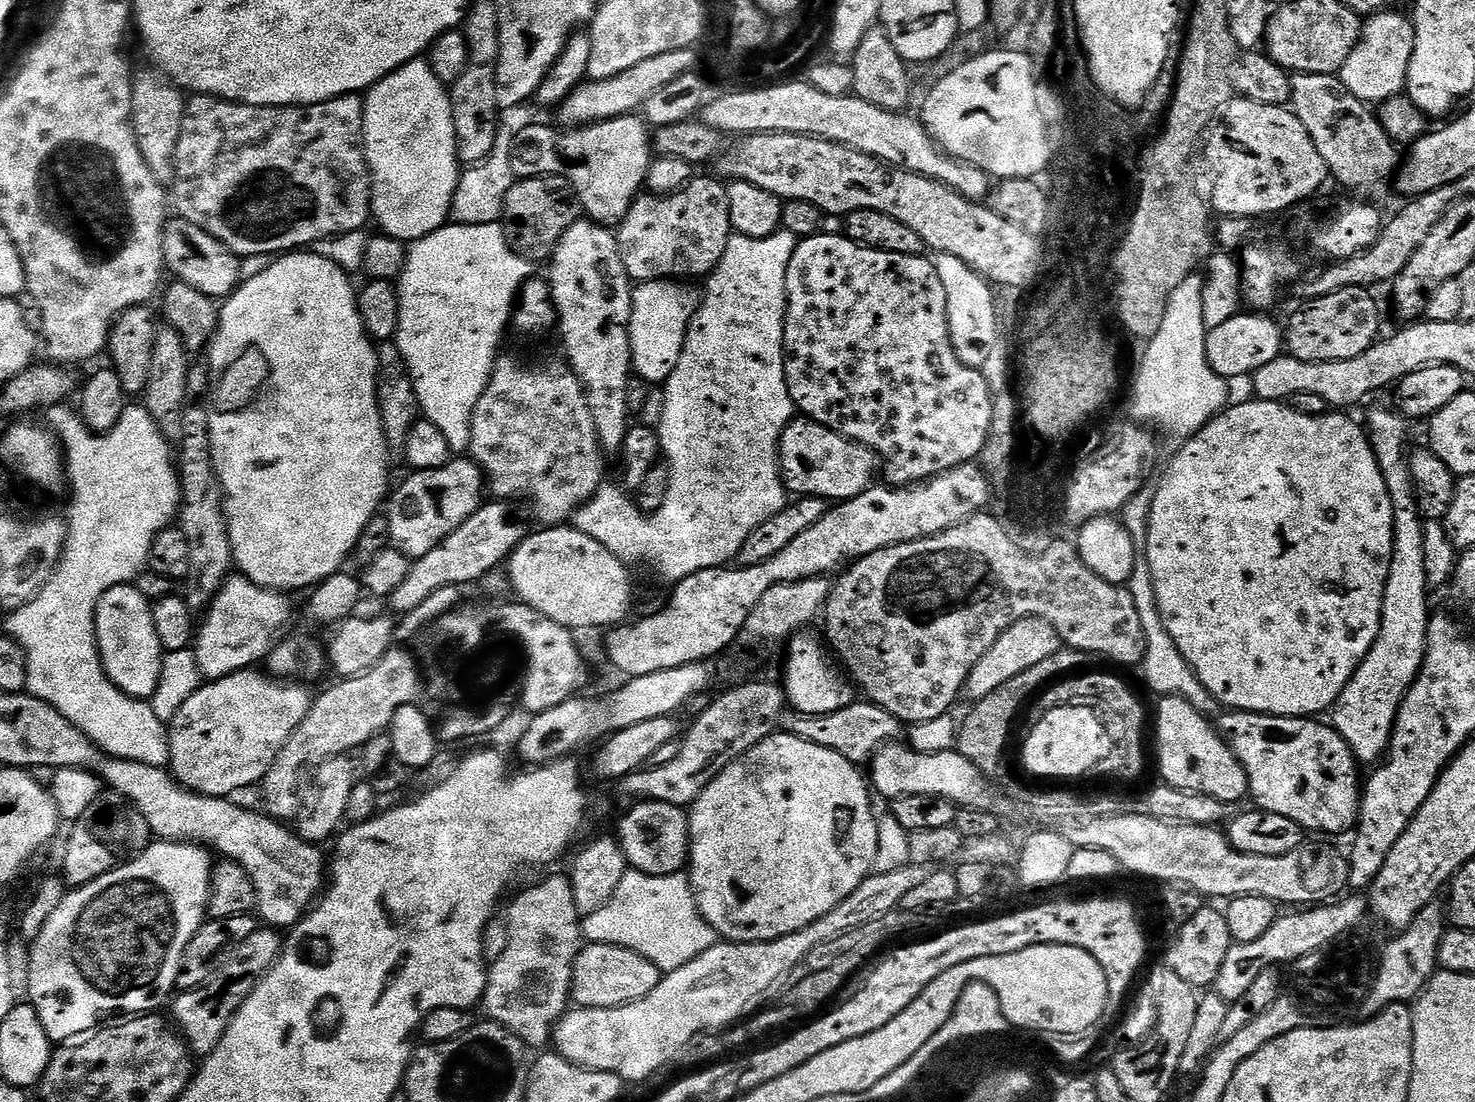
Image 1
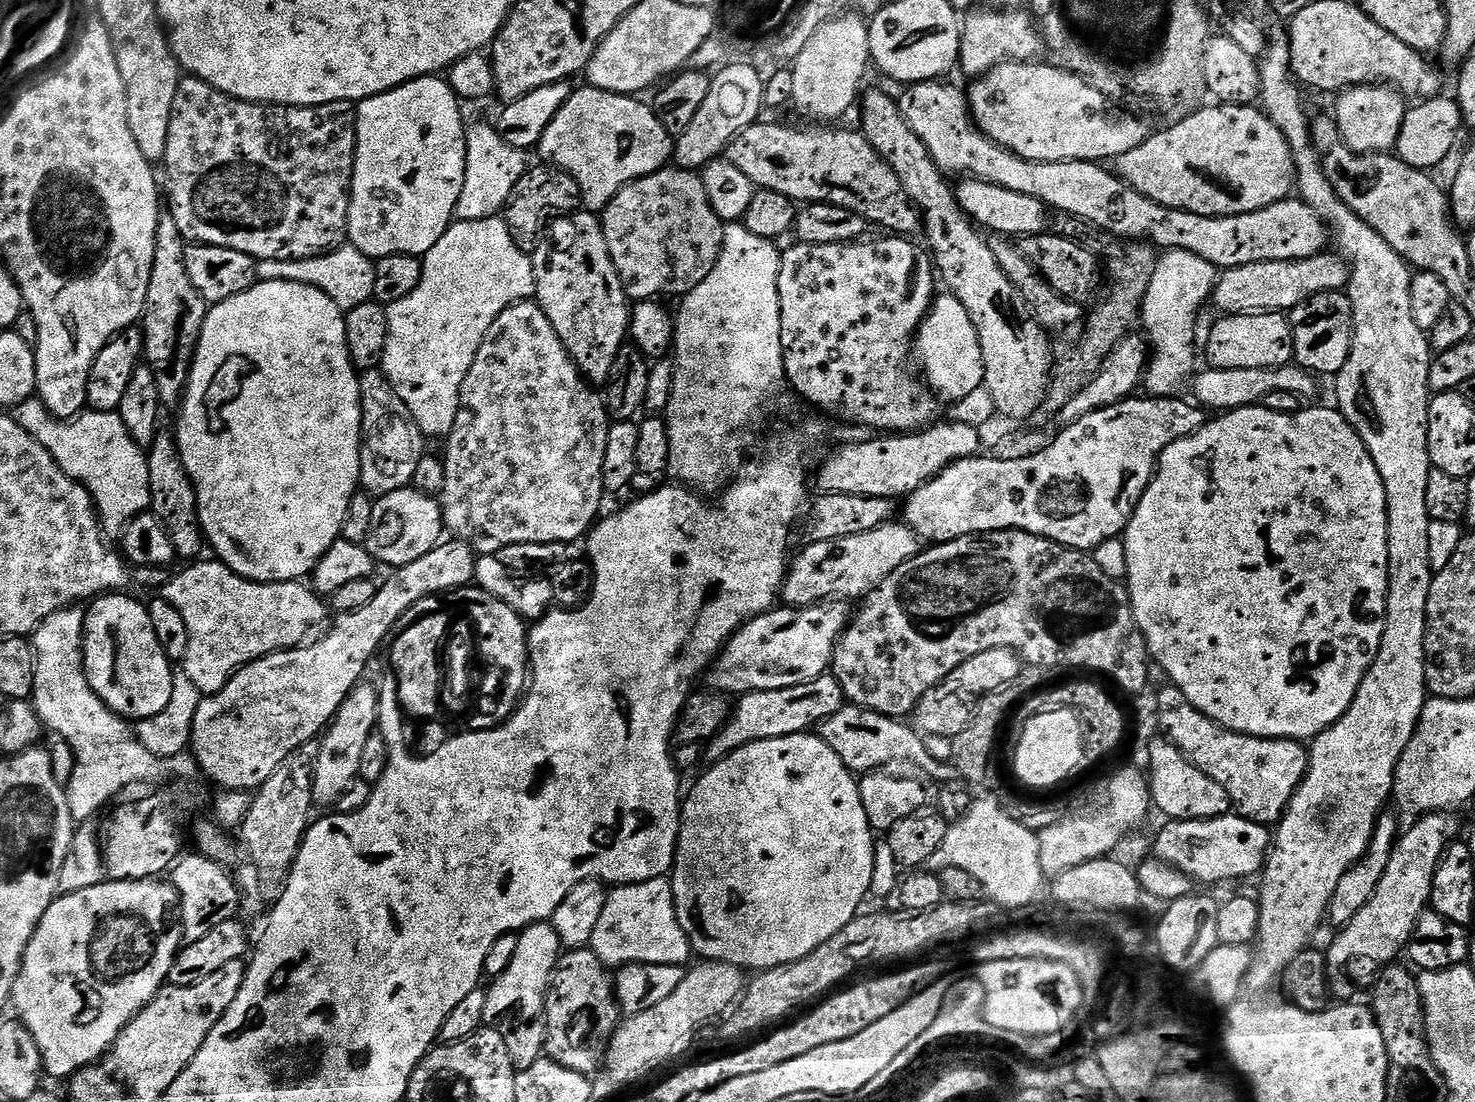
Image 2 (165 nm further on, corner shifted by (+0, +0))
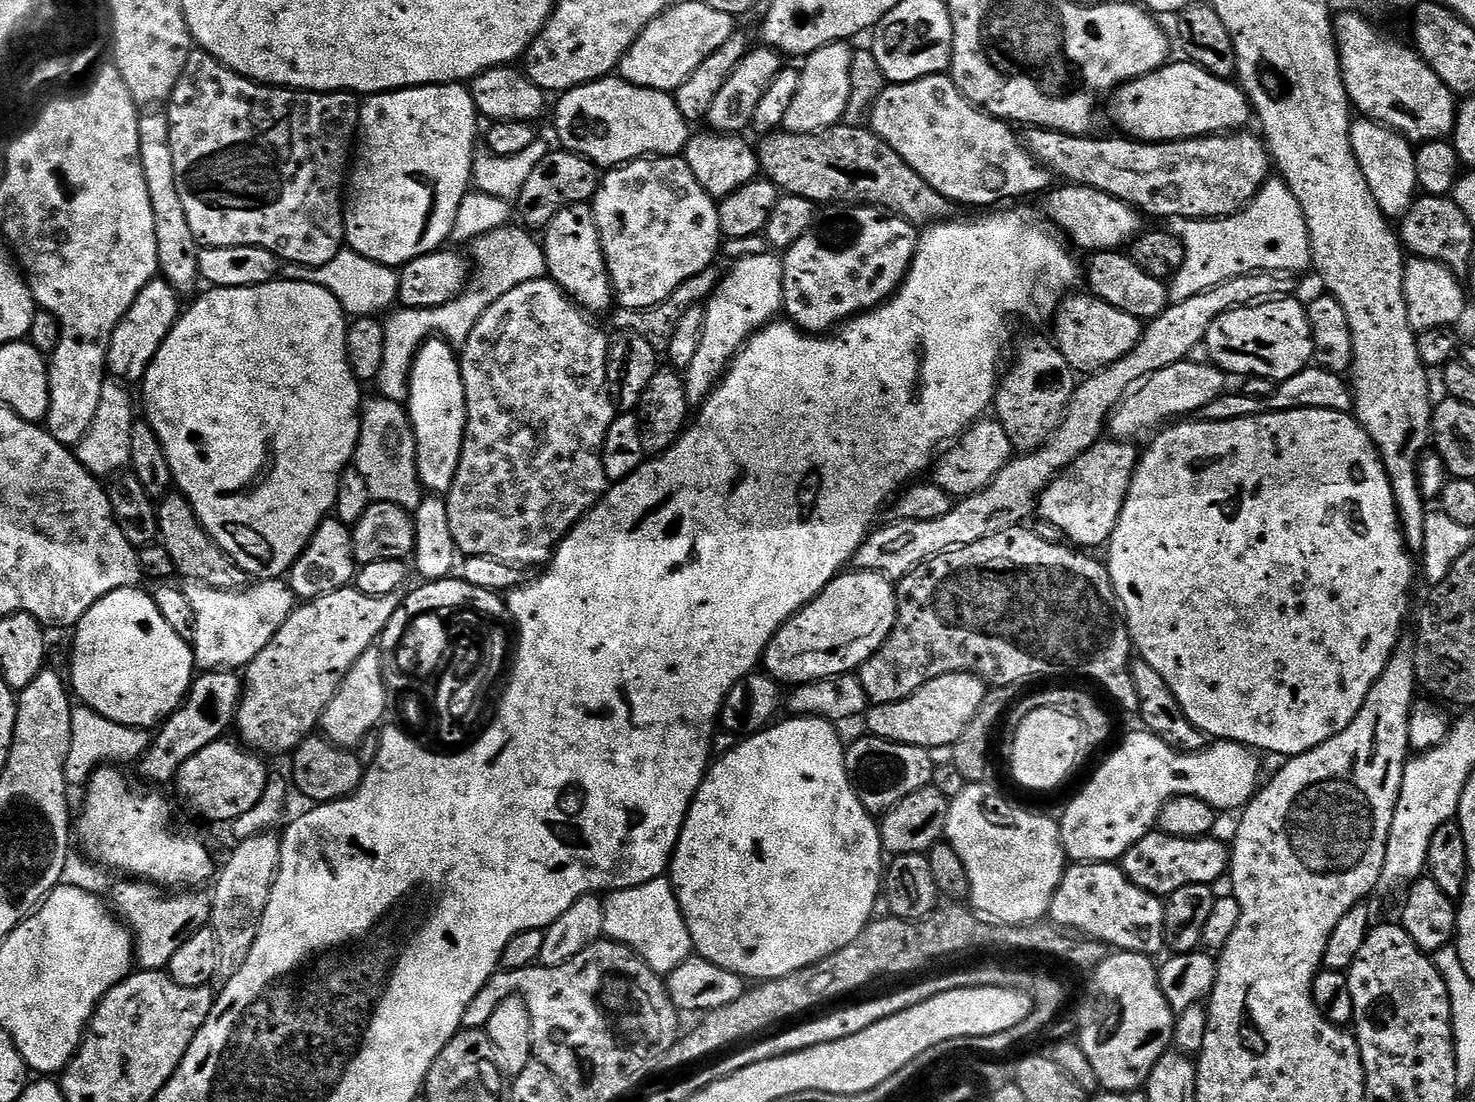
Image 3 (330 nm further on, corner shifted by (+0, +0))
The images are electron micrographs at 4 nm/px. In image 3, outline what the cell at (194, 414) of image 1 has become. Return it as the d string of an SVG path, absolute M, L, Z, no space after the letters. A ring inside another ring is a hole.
M148 110L138 122L138 154L142 174L146 178L146 191L150 194L150 210L154 210L154 238L158 238L159 275L177 294L195 293L200 278L201 244L190 230L182 197L178 195L178 182L174 178L174 154L170 150L170 122L160 110Z

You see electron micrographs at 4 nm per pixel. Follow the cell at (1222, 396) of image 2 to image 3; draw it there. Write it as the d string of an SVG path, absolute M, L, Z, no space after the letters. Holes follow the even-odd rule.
M1187 359L1181 360L1174 366L1166 366L1166 370L1158 370L1139 386L1133 387L1108 417L1107 431L1116 438L1136 438L1132 436L1146 431L1147 428L1157 427L1156 429L1159 429L1165 422L1172 422L1177 418L1187 417L1189 414L1199 413L1210 402L1225 395L1225 373L1208 362L1192 363L1191 359Z

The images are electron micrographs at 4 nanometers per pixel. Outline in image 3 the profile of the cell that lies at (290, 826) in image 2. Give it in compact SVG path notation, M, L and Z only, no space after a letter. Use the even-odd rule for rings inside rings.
M275 831L260 832L254 838L243 838L232 852L232 857L219 869L215 877L216 889L211 889L212 919L210 927L218 938L218 970L215 983L223 986L242 970L254 938L260 929L262 914L270 902L270 890L280 869L281 837Z

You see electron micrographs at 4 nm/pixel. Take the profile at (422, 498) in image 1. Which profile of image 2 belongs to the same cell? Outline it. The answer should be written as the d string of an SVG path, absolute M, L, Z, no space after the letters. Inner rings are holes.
M409 486L376 500L371 539L376 540L375 551L381 565L392 564L391 567L397 569L422 558L422 554L430 554L430 550L441 543L445 532L444 509L435 495Z

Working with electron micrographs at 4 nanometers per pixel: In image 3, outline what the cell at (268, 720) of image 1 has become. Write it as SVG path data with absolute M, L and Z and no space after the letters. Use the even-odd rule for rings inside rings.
M349 586L297 606L292 611L292 616L286 618L282 630L274 634L274 638L264 647L262 654L251 660L243 673L242 695L234 721L235 730L237 728L240 731L239 739L257 754L288 754L306 737L313 735L342 678L346 678L350 666L354 666L354 662L358 662L358 658L377 643L383 628L398 610L401 599L400 592L386 594L382 598L370 598L370 594L362 594L355 586Z

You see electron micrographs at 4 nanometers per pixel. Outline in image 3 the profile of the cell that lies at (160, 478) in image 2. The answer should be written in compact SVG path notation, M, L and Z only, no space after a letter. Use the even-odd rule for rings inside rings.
M179 490L169 491L168 495L159 497L158 507L159 544L170 554L176 567L176 576L184 580L200 582L211 588L222 590L241 589L249 583L250 577L242 571L225 552L212 540L211 534L202 526L202 522L194 514L194 506Z

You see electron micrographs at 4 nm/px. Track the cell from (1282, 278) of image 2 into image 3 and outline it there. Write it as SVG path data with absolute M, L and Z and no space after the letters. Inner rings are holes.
M1251 272L1238 278L1230 278L1218 286L1208 288L1202 294L1194 294L1194 298L1169 303L1168 309L1161 316L1147 321L1142 338L1138 346L1134 346L1134 350L1130 350L1124 358L1106 366L1101 372L1085 375L1077 383L1064 419L1041 448L1037 448L1035 452L1013 455L1011 462L981 492L957 499L946 518L934 518L932 522L896 518L893 519L893 524L881 523L873 527L856 551L855 567L861 572L883 572L889 580L899 582L905 574L913 572L931 556L948 552L952 548L961 548L982 538L990 538L990 534L998 534L1007 528L1023 525L1027 521L1024 519L1031 512L1033 515L1037 511L1040 494L1049 481L1098 443L1105 431L1108 417L1133 386L1147 380L1158 370L1166 370L1166 366L1174 366L1181 360L1189 359L1193 355L1191 352L1203 345L1209 326L1222 313L1295 293L1292 291L1296 284L1292 280L1295 279L1286 272Z

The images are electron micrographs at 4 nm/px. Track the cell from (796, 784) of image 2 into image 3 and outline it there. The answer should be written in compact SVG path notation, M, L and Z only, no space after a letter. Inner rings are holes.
M792 716L787 719L781 719L762 732L741 739L734 750L730 750L730 754L719 757L709 767L704 774L704 781L700 783L700 789L692 799L692 805L688 807L670 865L672 888L676 891L678 906L690 930L695 955L738 973L748 982L777 980L786 974L794 974L854 942L854 938L858 938L858 934L862 934L873 919L872 911L876 908L876 899L881 899L882 877L886 871L886 860L880 846L879 823L874 819L873 813L864 809L846 774L846 744L845 741L840 741L840 736L836 733L837 725L817 716Z

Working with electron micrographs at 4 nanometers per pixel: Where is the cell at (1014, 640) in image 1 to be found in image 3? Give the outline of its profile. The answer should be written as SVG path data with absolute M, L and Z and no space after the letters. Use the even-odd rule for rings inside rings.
M975 672L942 674L898 702L872 704L866 713L867 731L890 742L902 742L926 749L953 746L974 718L974 714L978 714L978 706L982 706L985 691L985 681Z

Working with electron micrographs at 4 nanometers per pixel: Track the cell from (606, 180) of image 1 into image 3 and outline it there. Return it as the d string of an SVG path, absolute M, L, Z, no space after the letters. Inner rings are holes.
M615 75L605 76L603 80L591 80L589 84L579 84L557 100L560 100L556 104L556 136L560 139L559 147L565 152L585 156L601 170L619 168L631 160L680 156L690 139L690 122L682 118L682 110L678 110L675 95L634 86Z

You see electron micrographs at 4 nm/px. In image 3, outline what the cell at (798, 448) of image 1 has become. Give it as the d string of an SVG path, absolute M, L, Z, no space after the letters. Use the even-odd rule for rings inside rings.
M981 418L975 424L968 425L958 442L953 443L948 450L944 457L941 455L935 461L934 482L948 491L953 498L963 498L981 492L1011 462L1014 455L1006 430L995 418Z

